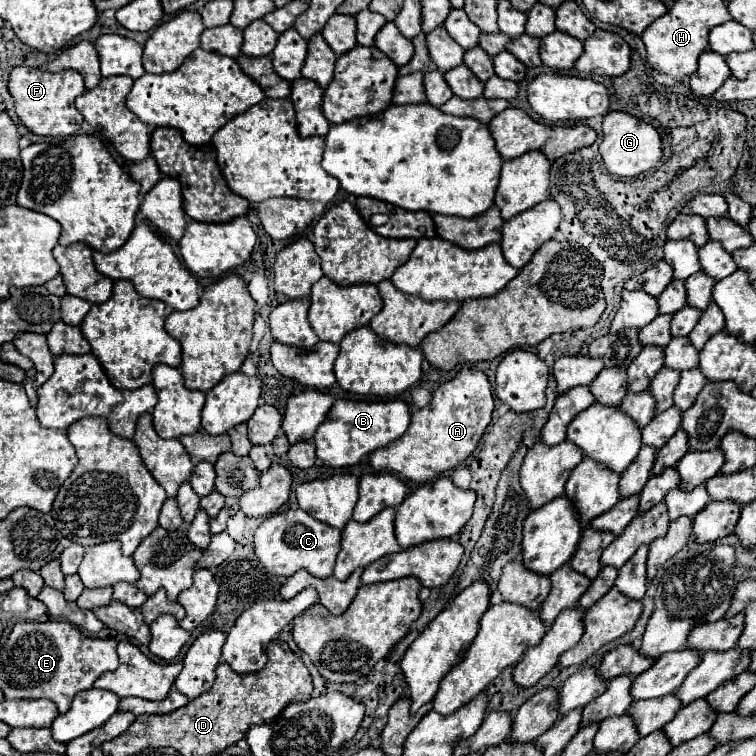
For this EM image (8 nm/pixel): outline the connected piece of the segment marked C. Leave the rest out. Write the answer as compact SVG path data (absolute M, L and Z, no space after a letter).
M286 509L266 517L254 531L254 553L264 569L272 575L290 577L298 569L306 569L316 577L332 575L336 555L340 551L340 529L324 525L302 509Z

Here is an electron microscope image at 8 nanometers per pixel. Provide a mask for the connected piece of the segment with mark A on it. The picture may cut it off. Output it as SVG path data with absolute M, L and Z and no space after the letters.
M462 367L454 379L442 383L432 401L412 413L406 433L390 445L370 453L370 465L378 471L394 471L414 483L426 483L462 463L478 445L484 429L492 421L494 397L488 377L474 367Z

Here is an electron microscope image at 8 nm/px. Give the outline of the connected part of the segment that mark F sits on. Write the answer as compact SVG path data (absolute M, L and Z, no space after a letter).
M14 67L8 81L8 91L14 99L14 111L20 117L22 125L36 133L36 135L50 135L50 137L68 137L74 135L80 127L84 117L74 107L74 99L82 95L84 81L76 71L40 71L30 67Z

